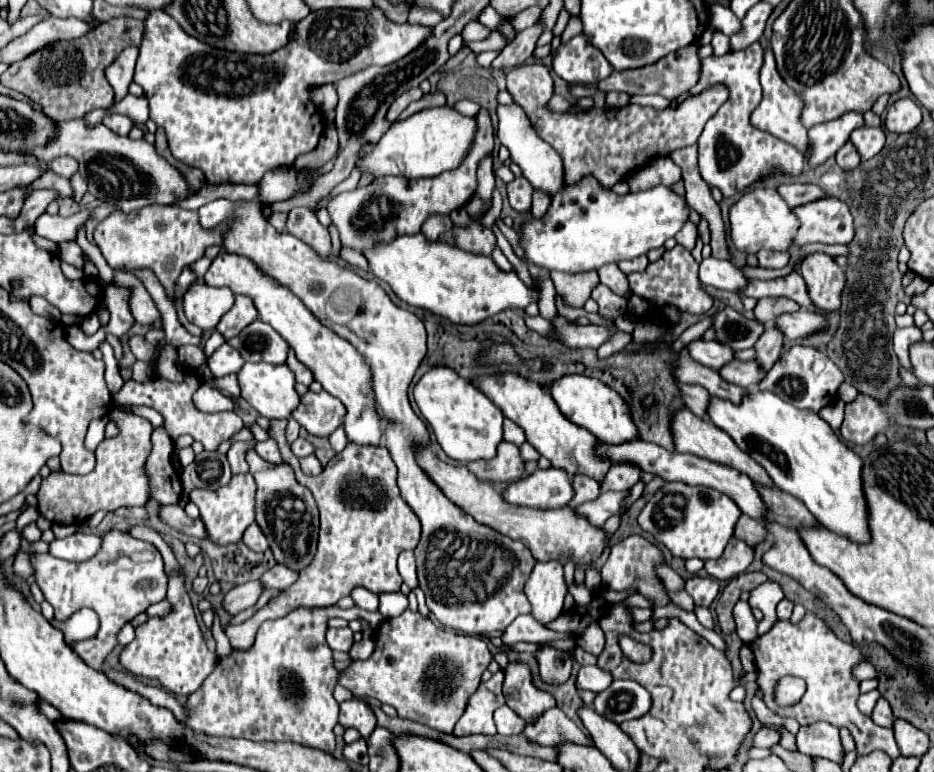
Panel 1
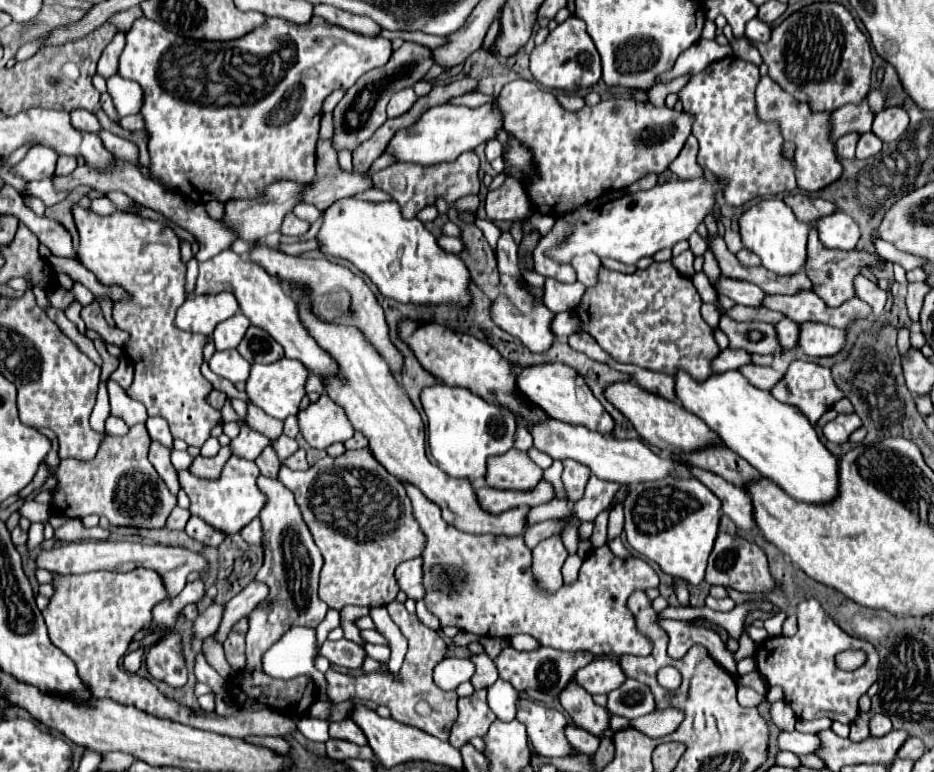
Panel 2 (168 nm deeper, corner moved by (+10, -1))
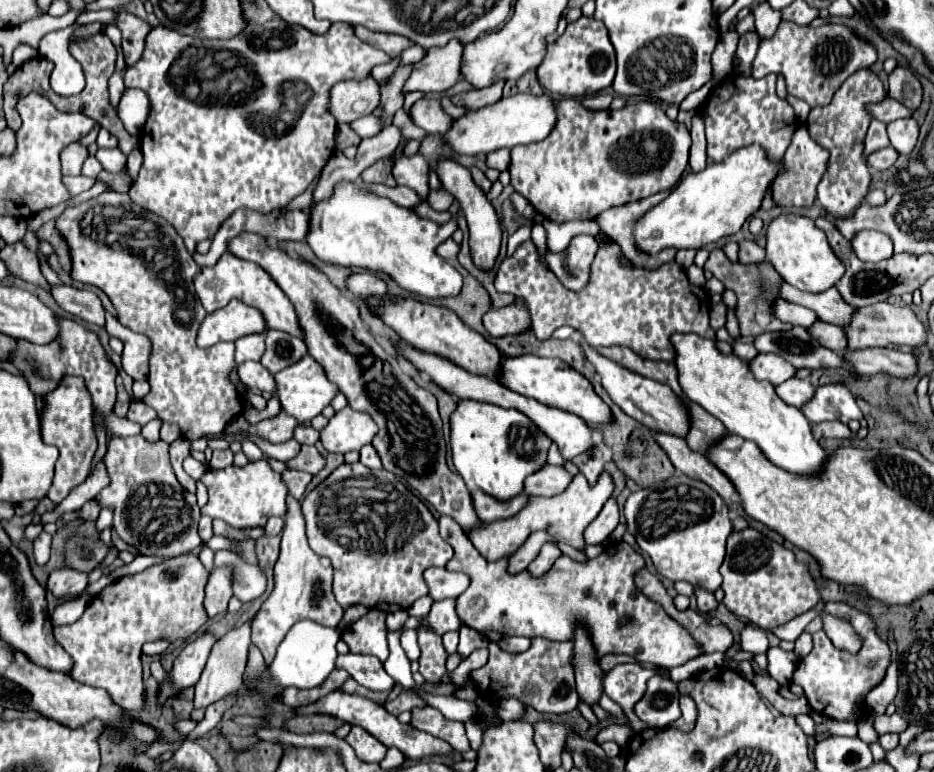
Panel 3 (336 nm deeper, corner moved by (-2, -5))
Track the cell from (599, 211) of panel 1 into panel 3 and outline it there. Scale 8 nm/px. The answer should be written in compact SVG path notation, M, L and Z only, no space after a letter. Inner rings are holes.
M756 144L740 148L720 164L706 166L704 172L686 174L660 204L634 222L636 250L656 256L666 248L700 248L724 236L736 234L744 220L760 208L768 184L782 170L782 162L772 164Z

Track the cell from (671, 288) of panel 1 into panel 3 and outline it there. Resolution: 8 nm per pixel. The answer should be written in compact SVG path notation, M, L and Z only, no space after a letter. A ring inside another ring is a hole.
M528 240L510 258L506 258L498 266L494 286L498 292L514 294L526 302L530 316L532 316L532 332L540 340L550 338L556 328L568 324L568 326L576 328L578 332L582 332L586 342L594 348L596 346L626 346L626 348L634 350L640 358L674 362L676 354L674 354L674 346L670 342L670 336L674 332L694 332L702 338L710 338L722 354L732 354L732 346L728 342L718 340L716 330L712 330L712 326L710 326L710 316L708 316L710 314L710 296L706 294L704 288L690 284L684 268L680 268L676 262L664 264L662 268L652 270L652 272L650 270L638 270L638 268L622 268L620 262L616 260L614 246L608 246L608 248L598 250L598 254L592 262L590 284L580 292L572 292L572 290L564 288L560 284L560 280L550 270L542 268L542 264L538 262L536 246L532 244L532 240Z

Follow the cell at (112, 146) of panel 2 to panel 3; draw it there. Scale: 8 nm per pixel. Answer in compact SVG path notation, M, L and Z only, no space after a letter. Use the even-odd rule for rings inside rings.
M100 128L100 132L98 132L98 148L118 148L118 138L112 136L108 130Z

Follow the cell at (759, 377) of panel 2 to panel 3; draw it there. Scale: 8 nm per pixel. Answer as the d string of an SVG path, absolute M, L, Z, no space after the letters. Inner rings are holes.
M792 378L788 382L782 382L780 386L776 386L776 394L792 404L792 406L802 406L804 402L808 402L814 394L814 386L810 384L810 380L800 380L800 378Z

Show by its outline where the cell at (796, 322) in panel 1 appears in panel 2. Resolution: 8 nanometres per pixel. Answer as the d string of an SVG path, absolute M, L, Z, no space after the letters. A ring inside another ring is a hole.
M804 322L804 334L800 334L800 346L808 356L822 358L834 356L846 346L846 332L830 326L820 326L816 322Z

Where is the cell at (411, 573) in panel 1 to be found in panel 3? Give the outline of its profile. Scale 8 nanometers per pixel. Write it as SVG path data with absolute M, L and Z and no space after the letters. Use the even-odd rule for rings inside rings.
M428 568L424 570L424 580L428 584L428 596L432 600L456 598L468 588L468 576L460 572L448 572L446 568Z

